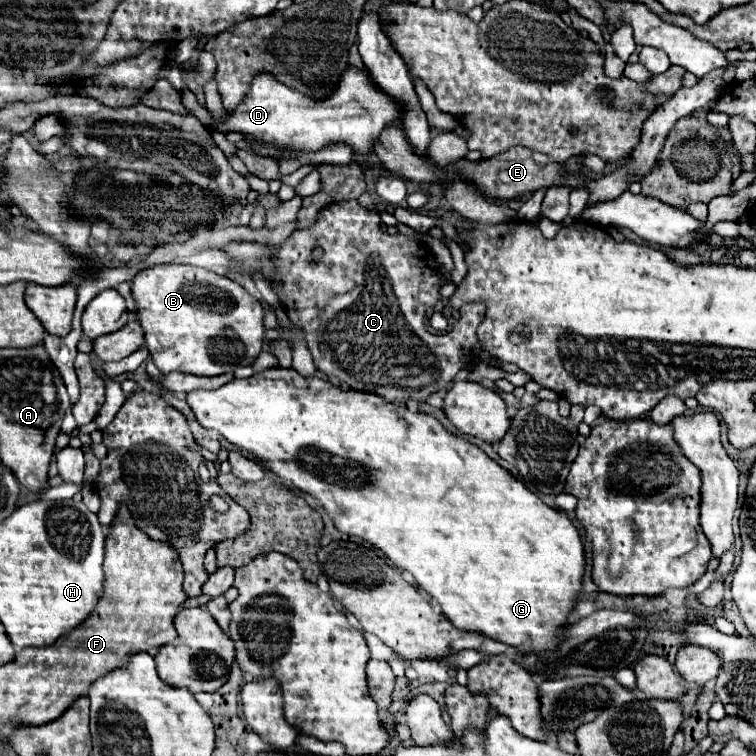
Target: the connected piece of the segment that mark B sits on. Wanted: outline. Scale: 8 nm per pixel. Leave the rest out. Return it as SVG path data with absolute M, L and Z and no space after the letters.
M160 264L138 272L132 280L136 316L144 328L144 344L162 374L184 372L194 376L220 376L238 366L250 366L262 350L264 308L244 286L228 276L186 264Z

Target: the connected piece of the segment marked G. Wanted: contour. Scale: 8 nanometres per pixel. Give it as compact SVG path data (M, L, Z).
M282 366L268 368L264 372L254 374L252 378L232 380L216 390L188 392L186 402L190 404L196 420L204 428L216 430L228 442L250 452L252 456L256 456L256 460L264 462L280 480L290 482L294 488L318 498L340 532L354 534L354 536L370 542L372 546L380 548L392 560L392 564L396 568L408 570L416 578L416 582L442 606L442 612L448 616L448 620L456 628L476 630L488 638L494 638L494 640L500 640L504 644L518 648L518 652L554 650L558 646L558 642L562 638L560 628L566 624L566 616L572 610L572 606L576 604L576 594L582 586L584 546L582 546L578 530L574 528L574 524L568 520L566 514L546 506L536 494L532 494L508 470L504 470L500 464L496 464L492 458L488 458L484 450L480 450L476 444L448 432L434 416L408 410L408 420L406 420L400 404L386 402L378 394L366 394L366 392L356 392L356 390L344 392L328 380L322 380L318 376L304 378L294 368L282 368Z

